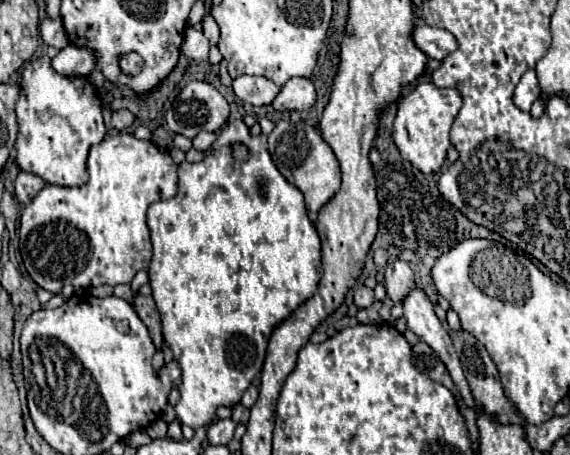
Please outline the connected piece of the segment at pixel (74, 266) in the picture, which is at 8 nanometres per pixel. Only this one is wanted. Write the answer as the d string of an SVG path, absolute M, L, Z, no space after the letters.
M122 131L114 137L106 137L104 141L100 141L98 145L94 145L90 149L88 155L88 173L90 179L86 185L82 187L58 187L58 185L46 185L22 211L20 215L20 253L22 253L22 261L26 271L30 273L30 277L46 291L50 293L60 293L60 289L64 287L64 283L72 283L76 287L98 287L98 285L118 285L118 283L130 283L132 277L140 271L140 269L148 269L150 259L152 259L152 243L150 243L150 231L146 225L146 209L156 203L156 201L164 201L164 199L172 199L178 191L178 175L176 175L178 165L172 161L172 157L168 153L162 153L152 141L140 141L136 139L132 133Z

